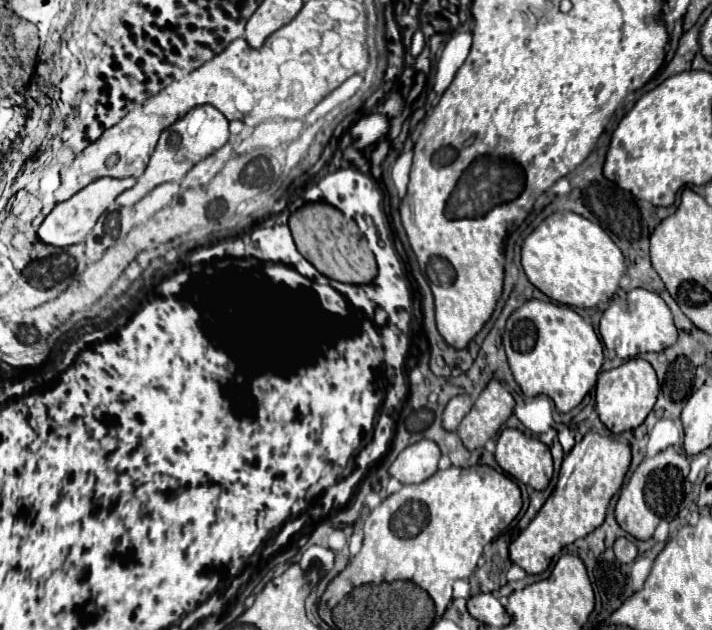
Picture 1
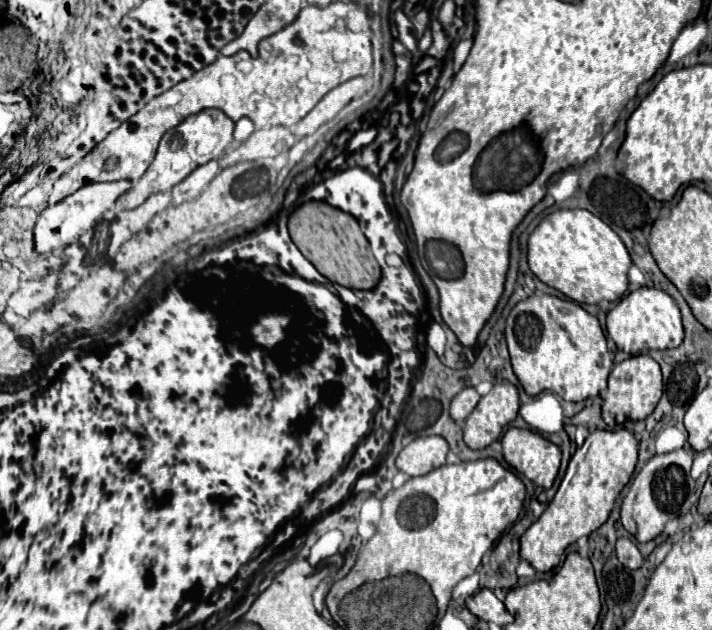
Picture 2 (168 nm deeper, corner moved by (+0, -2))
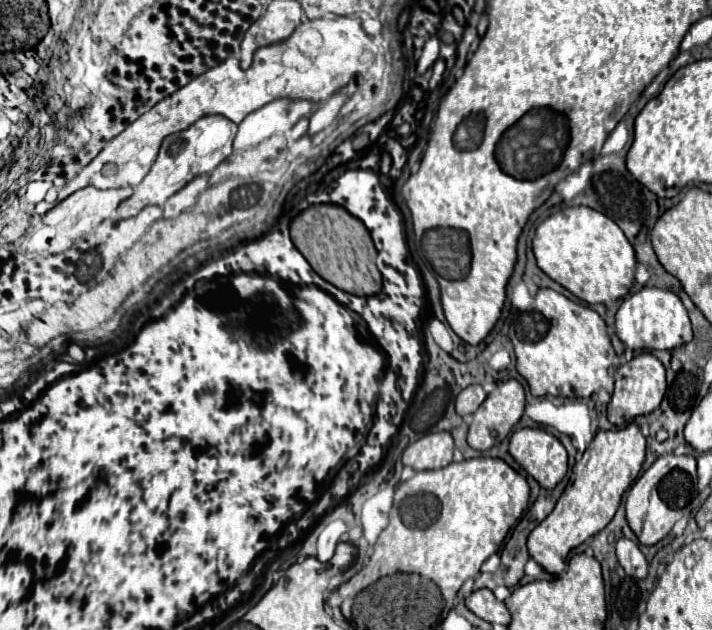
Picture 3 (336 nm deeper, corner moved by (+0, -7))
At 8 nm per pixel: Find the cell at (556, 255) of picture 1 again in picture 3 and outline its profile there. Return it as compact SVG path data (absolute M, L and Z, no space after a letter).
M566 207L544 219L532 239L538 267L588 305L620 299L634 283L636 257L622 229L590 207Z

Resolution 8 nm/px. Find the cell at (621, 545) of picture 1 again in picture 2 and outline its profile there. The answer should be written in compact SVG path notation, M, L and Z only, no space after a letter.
M620 538L620 540L616 542L616 552L618 552L618 560L620 560L626 568L630 568L630 570L638 570L638 568L642 566L642 562L644 562L640 550L638 550L636 544L634 544L632 540L628 540L628 538Z

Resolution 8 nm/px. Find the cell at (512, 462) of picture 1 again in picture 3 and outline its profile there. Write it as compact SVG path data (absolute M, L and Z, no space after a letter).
M542 429L514 431L508 451L512 459L544 489L554 489L568 471L564 445Z

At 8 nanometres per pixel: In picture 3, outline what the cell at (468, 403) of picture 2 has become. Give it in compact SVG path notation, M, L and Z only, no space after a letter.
M470 385L456 397L456 413L462 417L472 415L482 405L484 399L486 399L484 389L480 385Z

